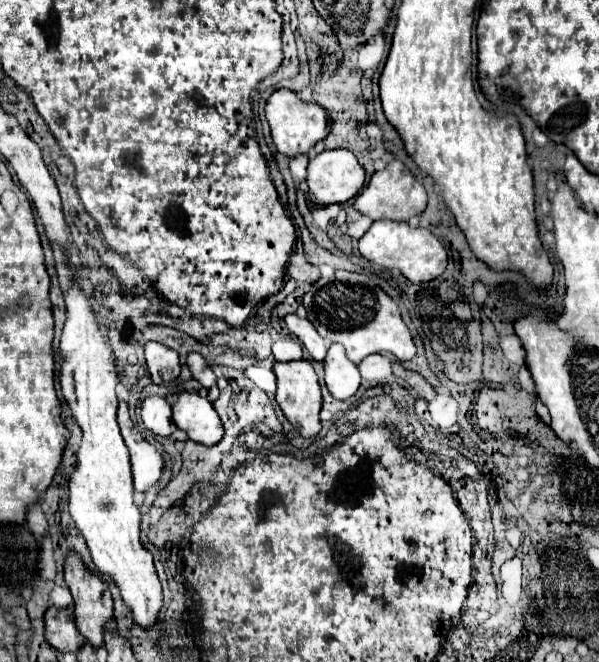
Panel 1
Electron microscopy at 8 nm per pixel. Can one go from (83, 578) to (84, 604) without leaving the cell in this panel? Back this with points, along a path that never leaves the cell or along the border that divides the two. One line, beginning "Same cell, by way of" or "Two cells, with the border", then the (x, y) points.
Same cell, by way of (83, 591)

